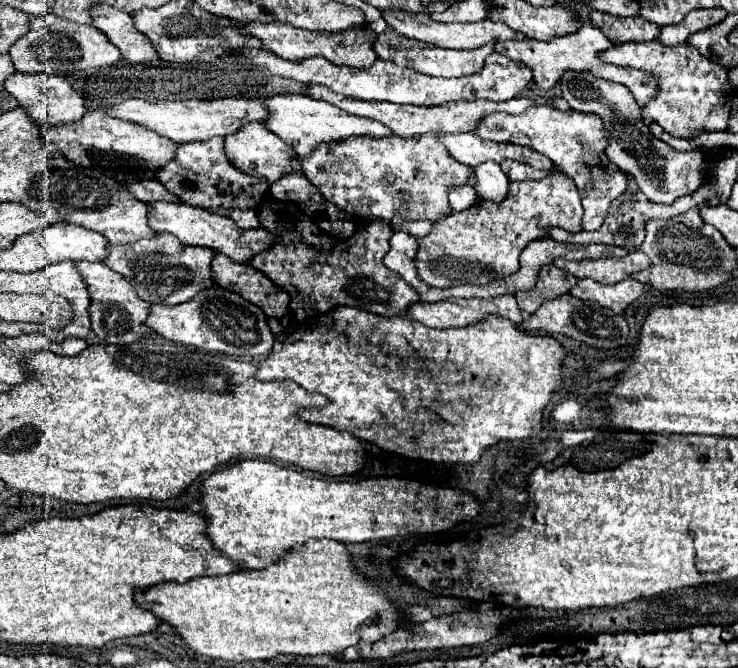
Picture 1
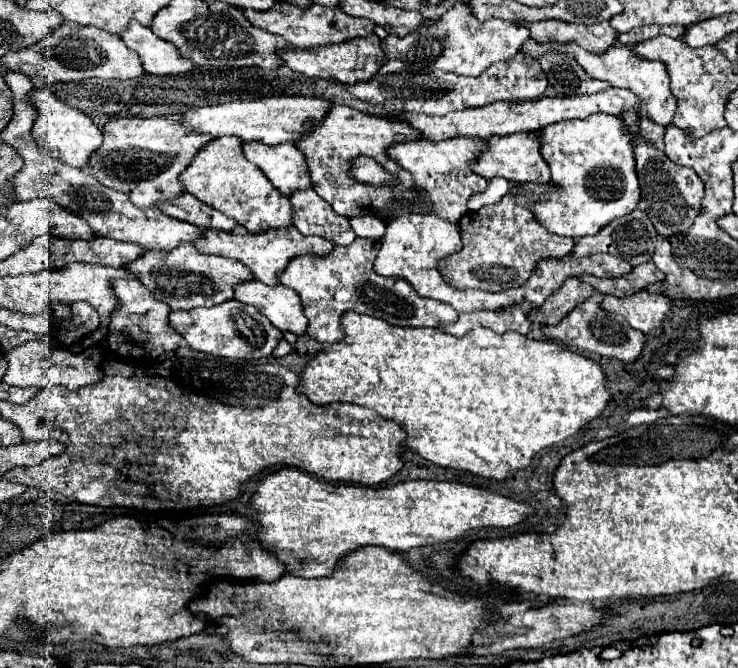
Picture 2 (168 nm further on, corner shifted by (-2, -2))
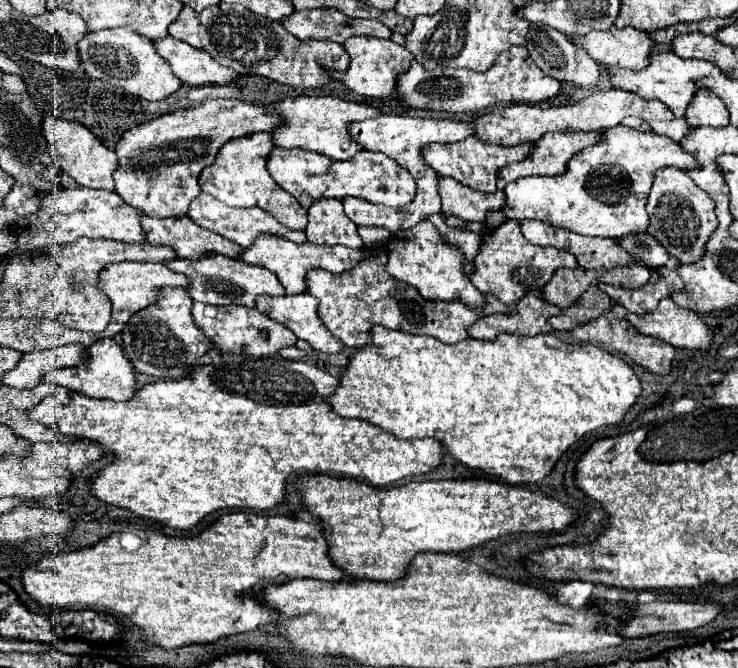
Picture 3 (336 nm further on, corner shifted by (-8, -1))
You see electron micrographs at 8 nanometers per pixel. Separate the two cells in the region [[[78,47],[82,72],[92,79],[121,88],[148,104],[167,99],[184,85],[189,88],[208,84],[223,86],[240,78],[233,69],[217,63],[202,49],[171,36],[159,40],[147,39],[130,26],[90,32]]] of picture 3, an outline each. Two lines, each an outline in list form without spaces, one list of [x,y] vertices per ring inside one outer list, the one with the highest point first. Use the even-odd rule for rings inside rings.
[[[130,26],[90,32],[78,47],[82,72],[92,79],[121,88],[148,104],[151,101],[157,104],[184,86],[181,79],[173,74],[169,63],[158,55],[153,40],[137,34]]]
[[[171,36],[153,40],[153,43],[158,55],[169,63],[173,74],[189,88],[208,84],[223,86],[240,78],[233,69],[217,63],[209,53],[189,43]]]

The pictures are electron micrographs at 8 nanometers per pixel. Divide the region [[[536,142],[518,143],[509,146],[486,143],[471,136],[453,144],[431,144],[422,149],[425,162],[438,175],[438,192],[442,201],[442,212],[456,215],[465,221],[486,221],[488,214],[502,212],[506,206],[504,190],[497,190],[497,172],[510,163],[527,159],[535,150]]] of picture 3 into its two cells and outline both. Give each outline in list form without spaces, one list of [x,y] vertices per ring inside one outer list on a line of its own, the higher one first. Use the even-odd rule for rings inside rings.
[[[471,136],[453,144],[431,144],[422,149],[422,154],[425,162],[435,170],[438,176],[452,177],[458,183],[475,191],[489,194],[497,190],[497,172],[510,163],[527,159],[535,150],[535,146],[536,142],[518,143],[513,146],[486,143],[477,137]]]
[[[438,176],[438,192],[442,201],[442,212],[456,215],[465,221],[486,221],[488,214],[502,212],[506,206],[504,190],[480,193],[452,177]]]

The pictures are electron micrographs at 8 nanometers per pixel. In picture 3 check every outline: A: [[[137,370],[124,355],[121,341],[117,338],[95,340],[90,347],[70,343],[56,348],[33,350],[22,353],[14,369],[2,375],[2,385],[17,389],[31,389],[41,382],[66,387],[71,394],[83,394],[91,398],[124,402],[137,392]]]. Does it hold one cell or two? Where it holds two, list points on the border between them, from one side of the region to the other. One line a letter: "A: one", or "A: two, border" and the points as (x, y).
A: two, border (88, 348), (88, 358), (85, 361), (74, 366), (56, 368), (49, 372), (42, 381)

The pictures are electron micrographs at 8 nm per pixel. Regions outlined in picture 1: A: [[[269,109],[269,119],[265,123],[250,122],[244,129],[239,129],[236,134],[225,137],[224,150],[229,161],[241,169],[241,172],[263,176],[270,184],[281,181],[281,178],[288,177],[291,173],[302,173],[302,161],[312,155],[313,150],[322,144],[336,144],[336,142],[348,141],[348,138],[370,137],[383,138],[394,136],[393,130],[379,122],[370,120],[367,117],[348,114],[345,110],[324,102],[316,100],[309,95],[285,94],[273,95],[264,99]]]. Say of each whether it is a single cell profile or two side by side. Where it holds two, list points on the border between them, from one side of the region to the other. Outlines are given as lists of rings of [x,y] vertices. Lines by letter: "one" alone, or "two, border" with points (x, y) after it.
A: two, border (262, 124), (278, 135), (303, 159)

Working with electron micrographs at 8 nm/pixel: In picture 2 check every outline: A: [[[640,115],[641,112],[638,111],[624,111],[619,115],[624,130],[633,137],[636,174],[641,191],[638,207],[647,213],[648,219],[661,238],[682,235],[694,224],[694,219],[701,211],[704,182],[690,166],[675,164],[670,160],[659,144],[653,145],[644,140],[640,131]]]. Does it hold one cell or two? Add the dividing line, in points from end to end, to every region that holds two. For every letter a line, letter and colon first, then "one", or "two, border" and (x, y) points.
A: one

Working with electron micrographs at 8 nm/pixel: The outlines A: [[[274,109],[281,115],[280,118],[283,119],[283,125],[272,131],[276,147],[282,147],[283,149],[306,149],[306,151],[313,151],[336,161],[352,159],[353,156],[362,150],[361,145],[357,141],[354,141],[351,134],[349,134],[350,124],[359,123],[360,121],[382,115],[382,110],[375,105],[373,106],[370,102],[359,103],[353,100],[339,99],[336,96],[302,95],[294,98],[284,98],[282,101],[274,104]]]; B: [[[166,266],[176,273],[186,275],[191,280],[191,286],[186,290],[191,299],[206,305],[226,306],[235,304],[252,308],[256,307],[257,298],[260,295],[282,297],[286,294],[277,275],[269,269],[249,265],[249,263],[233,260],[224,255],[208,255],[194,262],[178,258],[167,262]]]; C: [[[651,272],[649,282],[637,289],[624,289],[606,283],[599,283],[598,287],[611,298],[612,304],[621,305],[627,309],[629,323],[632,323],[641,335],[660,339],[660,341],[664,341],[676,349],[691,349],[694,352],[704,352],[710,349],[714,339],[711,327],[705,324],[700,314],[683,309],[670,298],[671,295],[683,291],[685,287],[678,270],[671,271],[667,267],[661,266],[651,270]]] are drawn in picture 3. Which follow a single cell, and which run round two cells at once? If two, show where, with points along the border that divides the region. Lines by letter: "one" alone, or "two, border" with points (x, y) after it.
A: one
B: one
C: two, border (669, 298), (664, 298), (647, 314), (628, 313)

